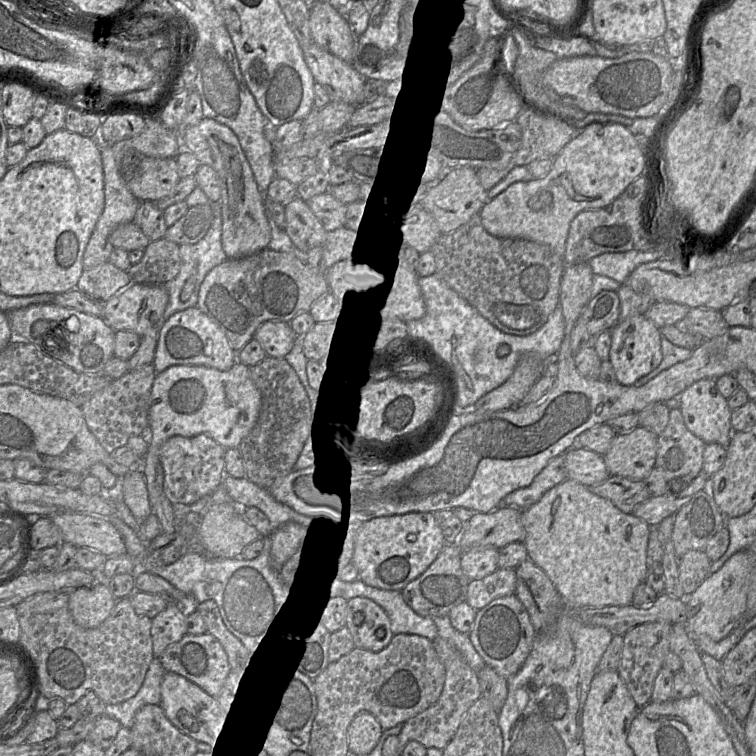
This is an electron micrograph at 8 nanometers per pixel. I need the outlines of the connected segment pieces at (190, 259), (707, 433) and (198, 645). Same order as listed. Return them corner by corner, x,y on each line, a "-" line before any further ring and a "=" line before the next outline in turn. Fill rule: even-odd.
215,205
214,219
206,235
195,244
179,245
179,253
181,257
180,271
173,280
162,284
169,296
167,306
163,314
164,321
176,312
195,307
198,302
201,283
206,275
214,267
220,265
228,259
222,248
221,236
222,216
219,205
=
716,380
696,381
679,395
677,406
687,429
705,444
717,443
724,447
728,446
733,434
730,419
732,410
728,406
727,399
718,391
=
186,634
181,640
169,645
159,657
166,672
179,674
197,684
207,694
217,697
227,679
231,666
220,642
211,634

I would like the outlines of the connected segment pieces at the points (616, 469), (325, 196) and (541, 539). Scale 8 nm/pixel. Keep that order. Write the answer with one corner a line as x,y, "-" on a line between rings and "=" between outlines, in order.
641,426
617,434
603,455
609,475
644,480
655,466
657,438
=
330,192
316,195
305,202
327,232
345,226
347,204
337,200
=
566,479
560,484
554,486
544,493
544,495
536,503
526,509
520,510
521,523
525,530
525,537
522,542
527,549
528,559
546,573
564,603
569,606
569,608
584,609
631,605
635,589
639,584
645,582
647,577
646,552
648,538
652,528
644,520
632,515
632,513
623,513
608,499
594,494
585,485
571,479

